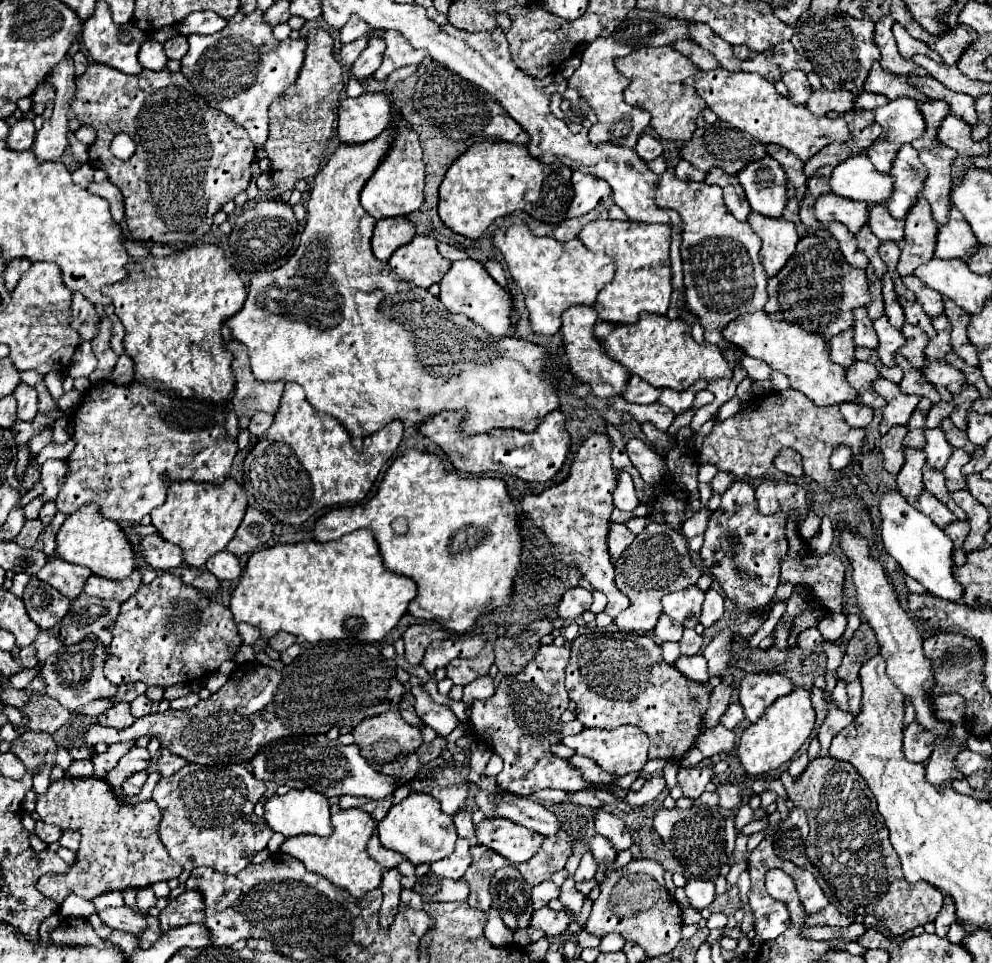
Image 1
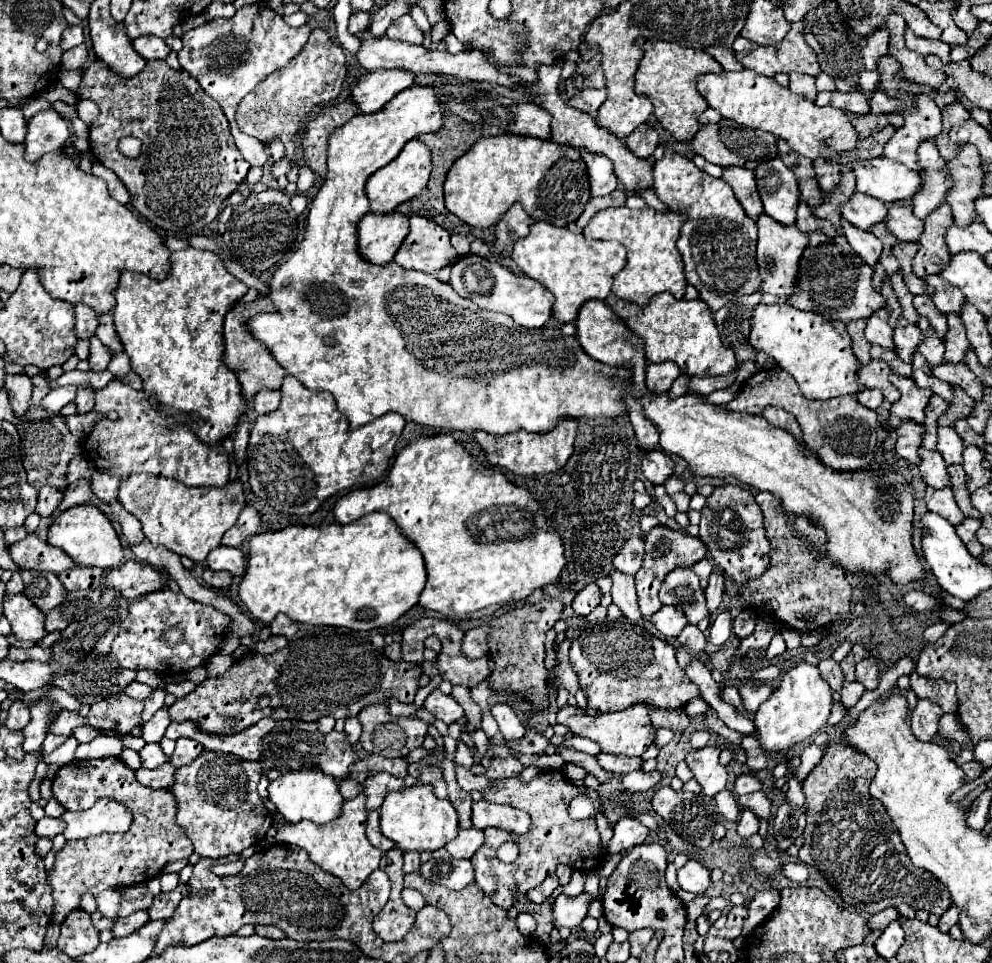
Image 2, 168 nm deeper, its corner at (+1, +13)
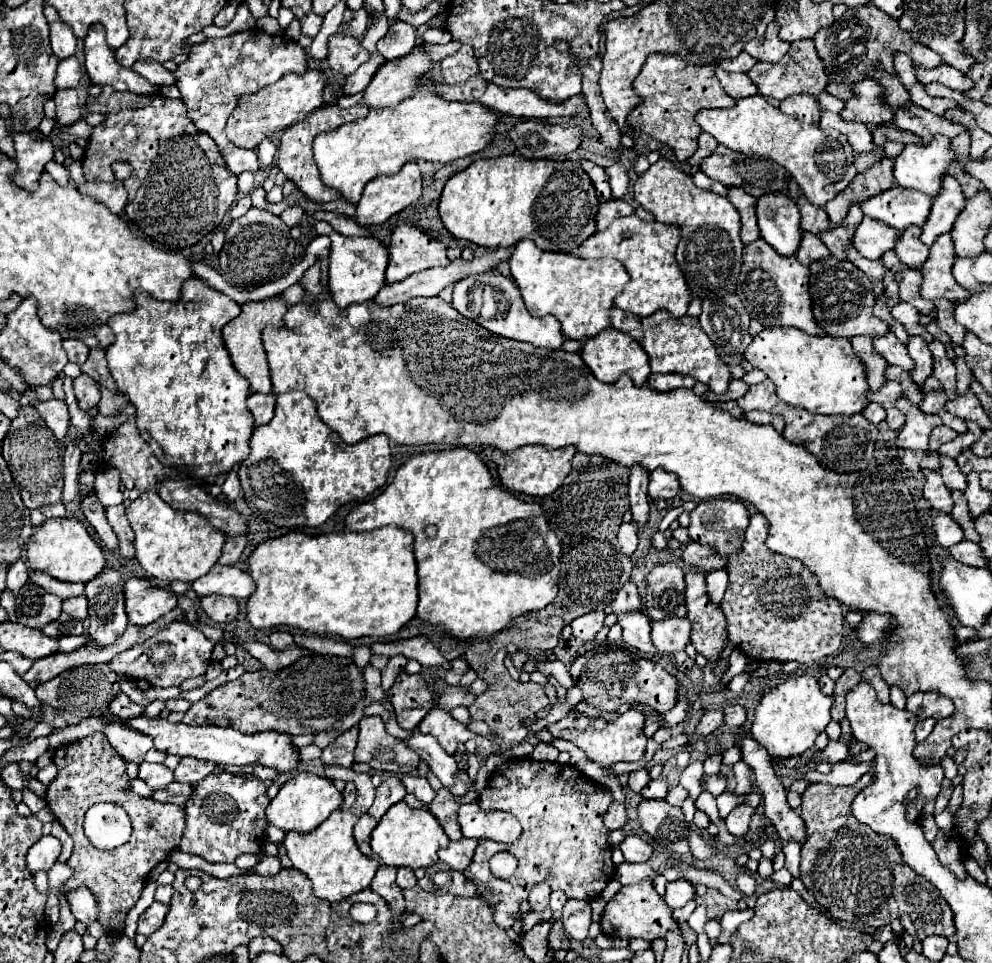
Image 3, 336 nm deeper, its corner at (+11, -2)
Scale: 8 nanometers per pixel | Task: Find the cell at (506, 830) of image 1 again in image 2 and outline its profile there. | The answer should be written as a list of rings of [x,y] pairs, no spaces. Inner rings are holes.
[[[485,799],[473,803],[473,827],[477,829],[497,827],[517,835],[525,835],[529,831],[529,825],[531,825],[529,813],[515,809],[513,805],[489,803]]]

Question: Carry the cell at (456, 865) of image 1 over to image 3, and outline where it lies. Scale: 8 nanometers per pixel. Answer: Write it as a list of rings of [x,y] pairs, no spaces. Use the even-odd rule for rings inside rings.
[[[469,838],[451,842],[447,848],[439,852],[439,860],[447,864],[451,870],[465,870],[473,858],[475,846],[477,846],[477,840],[469,840]]]

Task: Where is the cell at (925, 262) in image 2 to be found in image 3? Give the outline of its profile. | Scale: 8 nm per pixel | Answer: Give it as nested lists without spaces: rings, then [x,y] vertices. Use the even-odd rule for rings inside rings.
[[[941,234],[929,248],[929,258],[919,268],[923,274],[919,294],[925,300],[935,298],[947,298],[947,300],[965,300],[969,296],[969,290],[961,288],[951,274],[951,266],[955,260],[951,234]]]

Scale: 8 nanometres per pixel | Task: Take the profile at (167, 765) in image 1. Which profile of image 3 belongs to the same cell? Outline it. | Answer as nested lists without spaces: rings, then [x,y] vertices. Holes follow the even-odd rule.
[[[181,758],[181,762],[177,764],[177,768],[173,770],[175,774],[175,780],[177,782],[187,782],[187,784],[193,784],[197,780],[203,780],[209,772],[215,772],[215,770],[227,770],[231,774],[239,774],[241,768],[221,768],[217,764],[205,764],[201,760],[193,760],[193,758]]]

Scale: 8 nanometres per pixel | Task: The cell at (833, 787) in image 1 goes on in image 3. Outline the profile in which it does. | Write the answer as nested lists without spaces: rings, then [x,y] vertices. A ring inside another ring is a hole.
[[[867,772],[857,780],[857,784],[851,786],[831,786],[831,784],[809,784],[801,796],[801,818],[807,828],[807,838],[801,846],[801,882],[803,886],[815,896],[815,900],[827,908],[831,918],[837,922],[851,926],[851,928],[879,928],[889,922],[893,922],[899,914],[909,914],[913,920],[913,926],[917,928],[919,940],[925,940],[929,936],[951,936],[955,932],[953,926],[953,914],[949,904],[941,898],[937,888],[929,884],[923,876],[917,876],[909,866],[903,864],[899,850],[895,848],[893,840],[887,840],[885,836],[873,832],[867,828],[867,824],[857,822],[857,818],[851,814],[851,802],[853,796],[857,796],[857,790],[865,788],[869,784],[871,774]]]

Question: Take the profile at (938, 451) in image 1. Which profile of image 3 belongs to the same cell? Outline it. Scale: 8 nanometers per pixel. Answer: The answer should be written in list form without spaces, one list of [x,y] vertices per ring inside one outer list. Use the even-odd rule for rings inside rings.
[[[939,456],[939,460],[941,460],[941,470],[939,470],[939,474],[943,476],[943,482],[945,482],[945,486],[949,488],[949,490],[965,490],[965,474],[957,468],[957,462],[953,460],[953,458],[949,458],[949,456]]]

